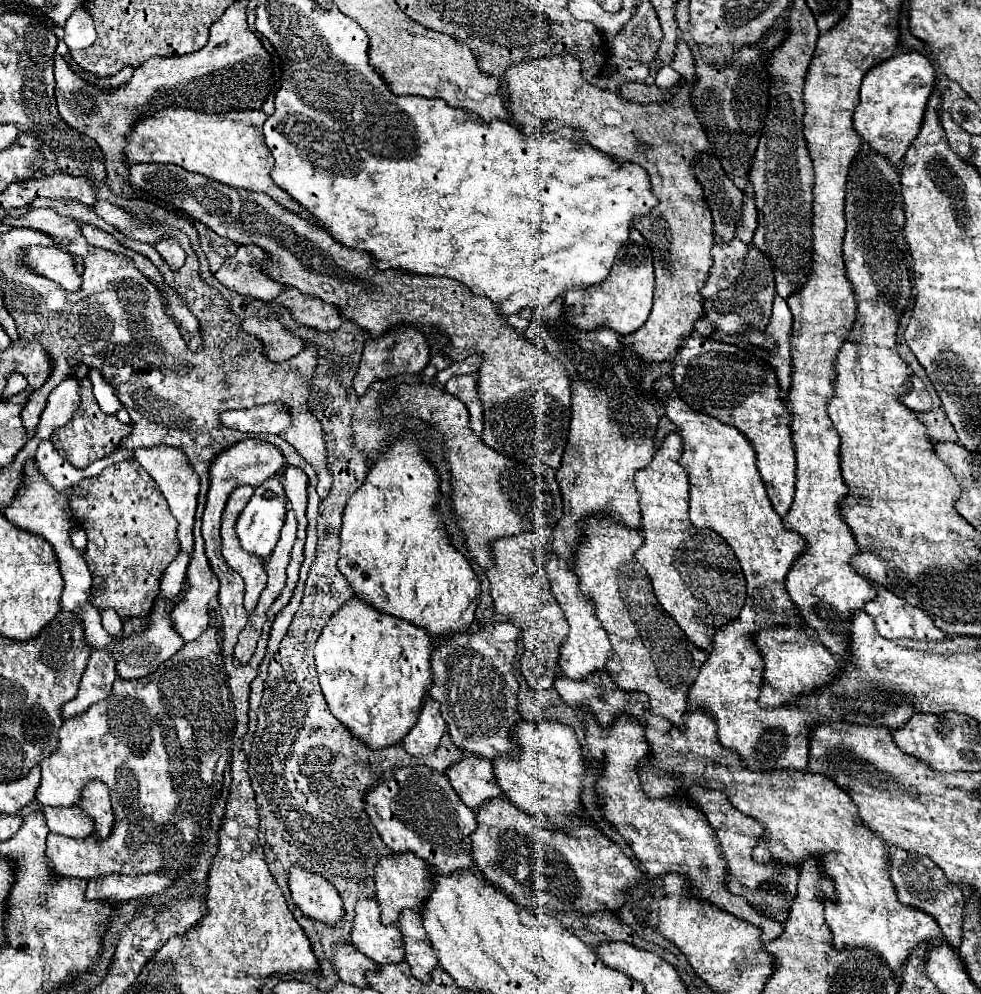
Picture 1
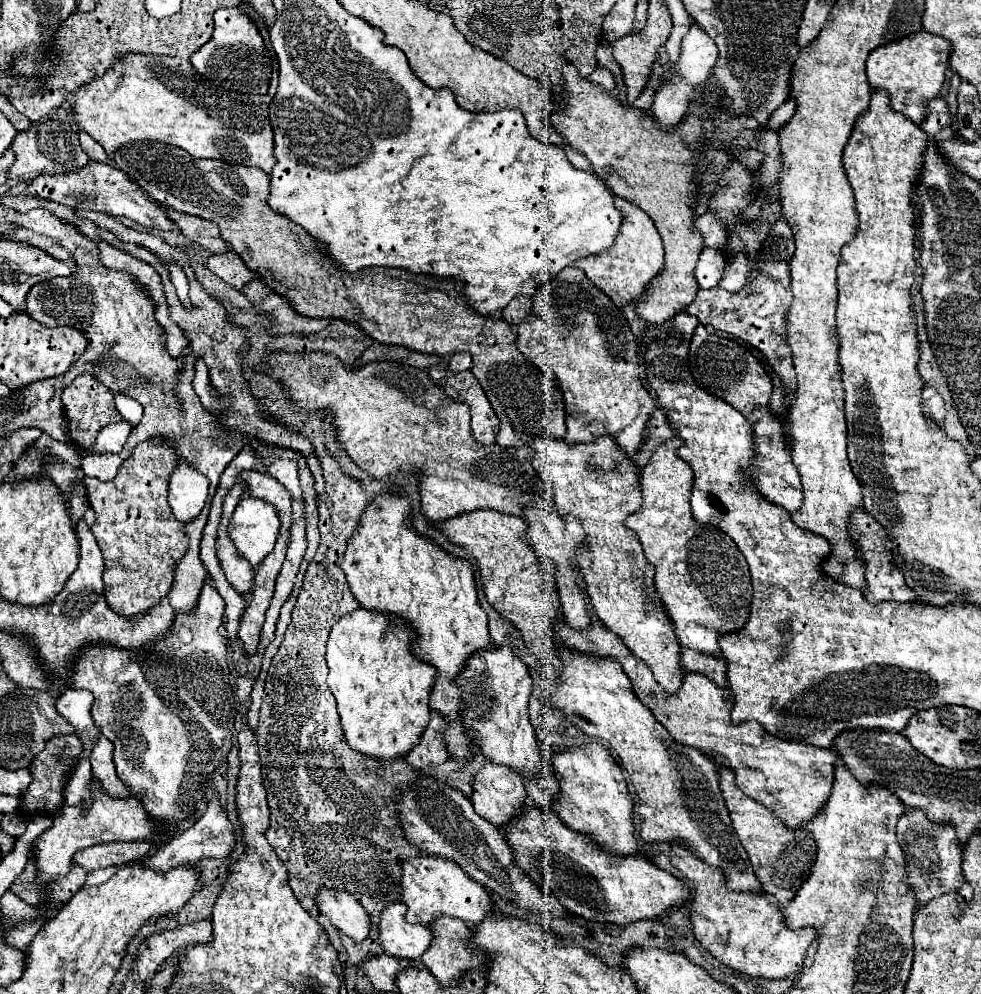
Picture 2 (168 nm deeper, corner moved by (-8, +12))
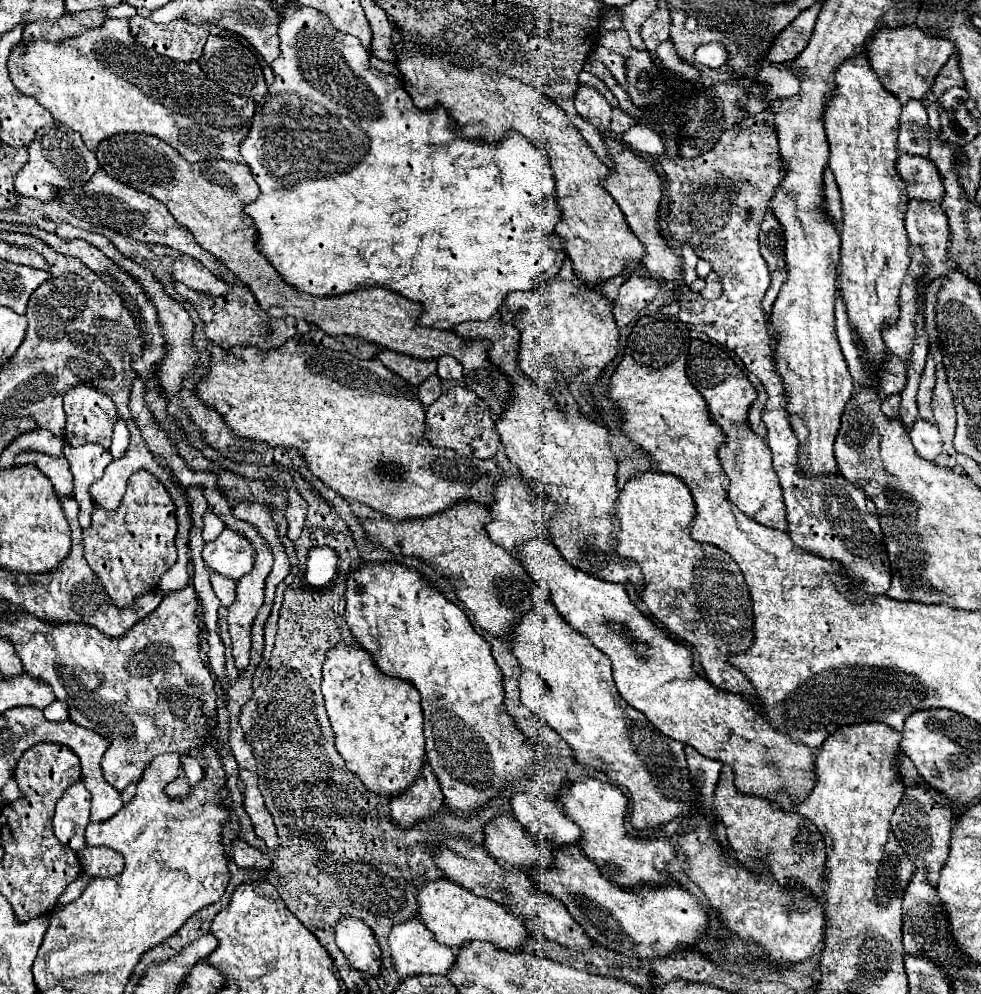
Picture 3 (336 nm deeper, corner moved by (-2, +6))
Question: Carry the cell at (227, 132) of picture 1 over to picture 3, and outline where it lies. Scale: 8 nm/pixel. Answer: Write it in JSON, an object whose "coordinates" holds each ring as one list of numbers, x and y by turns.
{"coordinates":[[104,20,98,28,86,30,80,36,52,44,48,40,20,42,12,48,8,70,14,86,32,96,58,122,76,130,84,144,94,150,100,140,116,132,146,132,152,134,182,154,188,162,222,158,228,162,244,162,240,156,240,140,248,132,254,114,254,102,240,98,220,88,200,70,198,62,176,62,158,54,154,48,138,44,130,34,128,20]]}

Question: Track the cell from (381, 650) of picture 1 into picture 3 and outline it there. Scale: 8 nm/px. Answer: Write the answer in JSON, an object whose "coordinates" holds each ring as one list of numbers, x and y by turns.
{"coordinates":[[338,644,328,652,322,676,324,706,346,766,378,796,400,796,424,768,424,730,418,690,400,678,384,676,360,646]]}

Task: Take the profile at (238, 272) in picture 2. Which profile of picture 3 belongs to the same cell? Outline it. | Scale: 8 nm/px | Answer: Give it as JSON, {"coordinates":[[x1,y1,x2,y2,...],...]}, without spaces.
{"coordinates":[[186,254,176,256,170,272,174,280,184,282,188,288,204,296,220,296,226,294,228,288,232,288,224,280,216,280,216,276,212,276,212,272,208,272,196,258]]}

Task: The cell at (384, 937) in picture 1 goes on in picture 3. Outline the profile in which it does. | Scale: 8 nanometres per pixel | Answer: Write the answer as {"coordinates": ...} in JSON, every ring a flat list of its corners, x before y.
{"coordinates":[[420,920,404,922,396,928,392,928,390,934,390,950,392,950,392,960,394,968,400,976,420,976,420,974,448,974,450,968,456,962,456,950,448,948,444,944,438,944,428,932,428,928]]}

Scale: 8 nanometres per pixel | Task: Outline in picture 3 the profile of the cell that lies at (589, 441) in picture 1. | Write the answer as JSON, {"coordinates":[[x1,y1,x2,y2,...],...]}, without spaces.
{"coordinates":[[566,256,560,272,548,280,544,286,526,290,526,292,510,292,504,298,504,304,512,308,516,316,516,328,520,330,520,370,534,378,538,384,550,388,558,404,564,400,556,390,556,372,562,372,566,384,580,404,580,412,588,418,598,418,590,404,586,404,582,390,588,390,600,370,616,356,618,352,618,328,612,316,614,302,608,300,594,288,588,288,572,270,572,262]]}

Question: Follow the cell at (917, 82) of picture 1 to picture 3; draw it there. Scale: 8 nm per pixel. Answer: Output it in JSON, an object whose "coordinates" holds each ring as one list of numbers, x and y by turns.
{"coordinates":[[898,26,898,28,880,28,866,46,866,54,872,70,878,74,882,86,892,92,902,104,910,98,922,98,934,84,938,70,946,64,954,44,946,38,934,38,918,30,916,26]]}

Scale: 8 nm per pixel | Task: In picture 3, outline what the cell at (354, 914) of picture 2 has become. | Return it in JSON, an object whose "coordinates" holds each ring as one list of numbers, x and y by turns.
{"coordinates":[[356,918,340,920,340,924,336,926,336,944,356,970,368,976,380,976,382,972,380,946,372,936,372,930,364,926,360,920]]}

